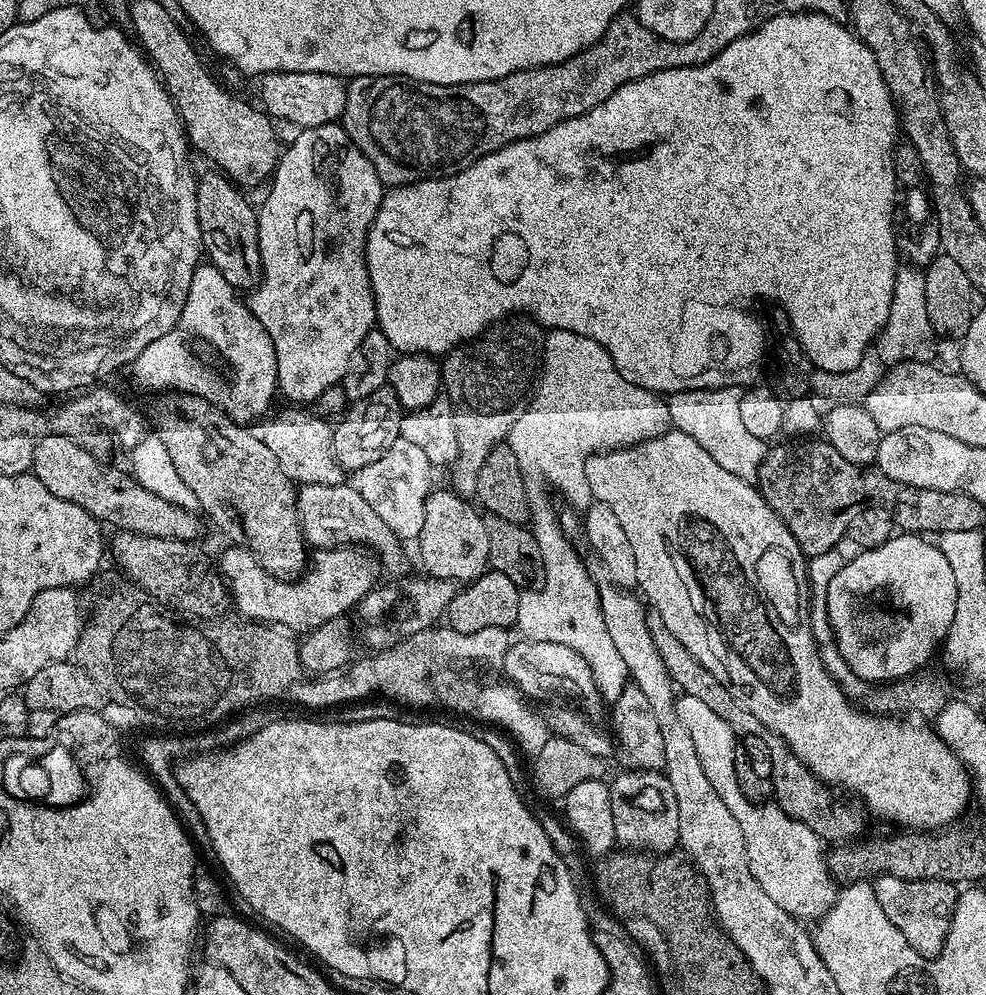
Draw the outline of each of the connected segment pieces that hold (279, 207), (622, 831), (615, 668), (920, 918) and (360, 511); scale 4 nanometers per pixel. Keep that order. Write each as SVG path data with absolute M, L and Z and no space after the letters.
M339 123L314 126L313 128L297 131L295 134L297 135L296 141L289 148L287 145L281 151L280 159L276 161L276 171L270 177L272 189L269 190L264 205L259 205L258 208L256 217L258 222L258 250L262 258L264 275L262 283L251 289L249 296L252 297L247 297L246 303L249 310L254 314L254 318L258 318L258 322L262 322L266 334L270 334L270 342L274 342L276 383L279 395L281 397L284 395L286 399L292 400L288 402L293 405L308 406L318 398L318 394L322 394L322 390L343 381L346 366L350 366L350 358L354 354L354 350L358 350L362 338L366 338L366 334L373 331L376 324L376 303L374 302L370 274L368 273L368 263L366 262L366 238L380 209L386 185L378 178L370 158L366 158L366 154L362 154L362 150L358 150L356 143L350 139L346 130Z
M624 770L621 773L608 784L617 845L645 854L673 851L680 843L674 786L670 786L667 776L660 770Z
M549 331L544 337L544 367L540 373L540 378L536 386L535 393L528 408L522 414L522 418L518 418L518 422L514 422L514 426L510 430L506 443L514 450L514 458L518 458L518 466L522 466L522 474L524 480L528 484L528 499L532 501L532 514L530 517L530 531L533 538L538 542L538 550L542 550L542 566L546 570L546 582L537 592L521 591L520 601L518 602L518 618L515 627L520 628L519 635L525 640L533 640L534 642L558 642L562 646L570 646L575 648L576 652L582 656L590 666L592 671L592 679L596 682L599 695L606 698L605 701L611 702L618 698L618 694L622 694L622 690L629 683L630 675L626 662L622 660L622 654L618 654L618 650L614 646L613 639L610 638L610 630L606 628L606 622L602 616L602 606L600 605L600 590L597 581L592 581L592 576L588 573L588 568L584 565L584 560L578 553L572 549L573 541L567 532L564 531L561 521L556 521L556 512L552 509L552 504L548 501L548 496L540 487L543 484L549 484L556 492L561 492L566 499L572 504L581 504L581 506L589 503L592 491L586 482L586 462L590 457L602 453L612 452L614 449L628 447L630 445L640 444L642 441L648 441L650 438L660 436L663 432L669 431L670 421L668 418L668 405L655 392L648 392L645 388L639 388L634 383L629 382L624 375L621 374L617 367L614 366L612 355L605 350L597 340L586 338L585 335L574 334L573 332Z
M893 876L875 877L874 887L878 906L902 930L902 938L919 956L935 958L944 949L944 943L950 930L952 915L956 909L958 888L955 883L946 880L907 880Z
M305 483L296 494L296 509L304 539L313 549L323 550L336 546L363 546L378 557L385 569L400 564L400 537L378 518L378 514L362 498L362 494L351 483L313 484Z

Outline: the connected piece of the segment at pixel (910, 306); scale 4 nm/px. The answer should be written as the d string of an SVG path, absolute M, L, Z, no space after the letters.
M915 266L904 267L901 267L896 274L886 326L874 341L875 351L886 366L904 364L908 360L931 361L938 343L938 337L932 331L929 315L926 312L925 273Z

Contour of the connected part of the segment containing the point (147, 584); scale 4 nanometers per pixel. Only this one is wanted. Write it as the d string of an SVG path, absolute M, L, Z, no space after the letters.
M117 531L116 537L110 540L110 556L116 559L116 564L125 572L127 579L136 587L147 592L158 604L163 604L169 612L179 614L184 618L195 618L200 622L216 622L227 608L230 608L230 593L223 576L208 561L208 556L195 543L186 540L171 540L170 538L154 538L139 536L133 532Z

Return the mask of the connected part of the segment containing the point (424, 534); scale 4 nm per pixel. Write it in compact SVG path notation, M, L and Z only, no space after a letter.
M433 490L426 498L419 544L423 571L439 580L467 582L489 571L490 534L486 534L486 519L471 499L459 496L454 491Z

